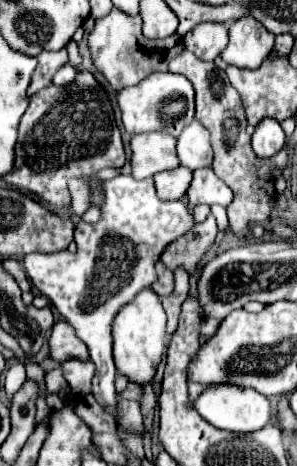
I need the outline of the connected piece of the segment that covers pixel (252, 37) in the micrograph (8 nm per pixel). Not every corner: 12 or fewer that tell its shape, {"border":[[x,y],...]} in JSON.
{"border":[[256,18],[230,26],[222,60],[256,70],[274,48],[274,34]]}

